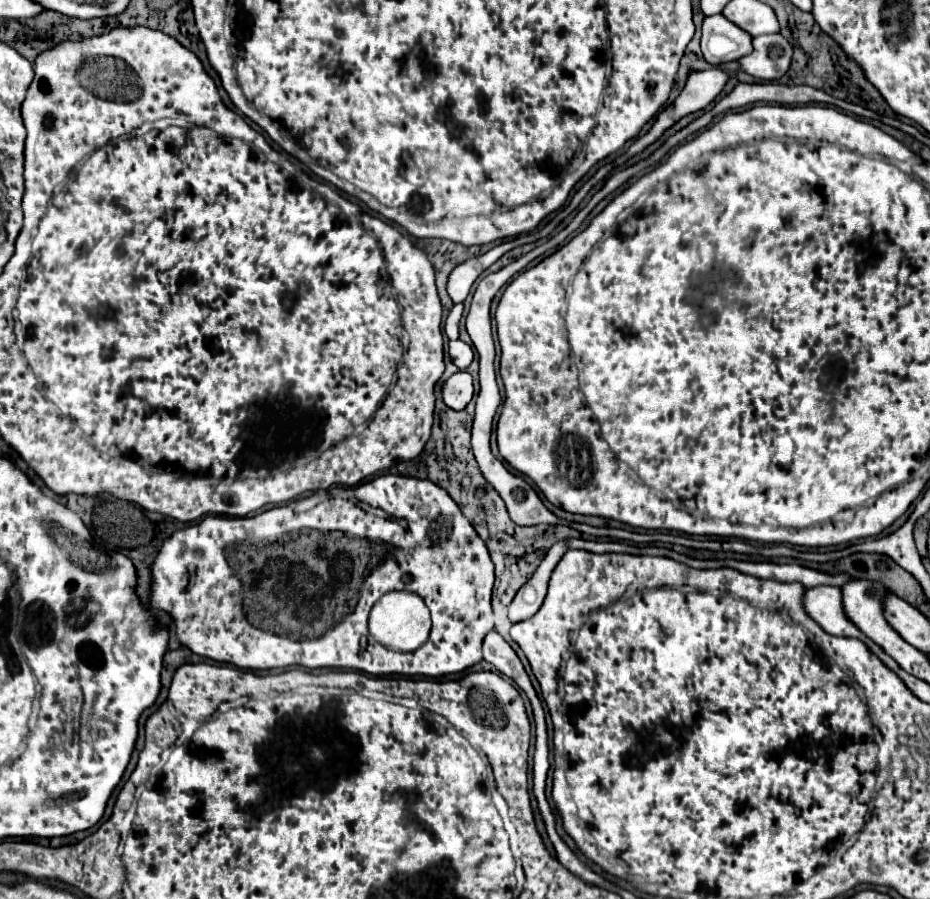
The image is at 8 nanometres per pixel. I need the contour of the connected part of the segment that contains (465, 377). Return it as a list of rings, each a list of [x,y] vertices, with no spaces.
[[[458,371],[456,375],[452,375],[450,379],[444,381],[442,395],[444,395],[444,403],[448,407],[452,407],[456,411],[462,411],[474,395],[472,375],[468,371]]]

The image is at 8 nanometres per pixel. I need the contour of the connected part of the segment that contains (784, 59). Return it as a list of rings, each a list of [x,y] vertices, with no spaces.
[[[780,33],[760,35],[754,37],[752,45],[754,51],[740,59],[740,65],[748,75],[764,81],[774,81],[788,73],[794,47],[786,37],[782,37]]]

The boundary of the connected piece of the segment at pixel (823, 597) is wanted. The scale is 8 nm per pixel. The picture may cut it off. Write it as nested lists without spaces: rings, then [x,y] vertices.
[[[812,587],[804,593],[804,609],[806,613],[820,623],[820,627],[830,635],[840,637],[856,637],[864,639],[864,633],[844,617],[844,609],[840,605],[840,587]]]

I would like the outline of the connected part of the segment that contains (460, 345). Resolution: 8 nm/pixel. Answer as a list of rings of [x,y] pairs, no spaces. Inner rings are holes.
[[[460,339],[450,341],[448,353],[450,353],[450,357],[452,357],[452,363],[454,363],[458,369],[468,369],[468,365],[470,365],[472,359],[474,359],[472,347],[466,345],[466,343],[460,341]]]

